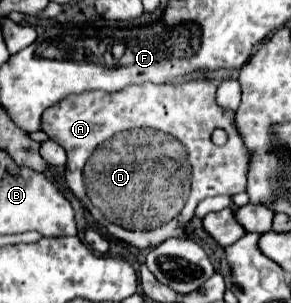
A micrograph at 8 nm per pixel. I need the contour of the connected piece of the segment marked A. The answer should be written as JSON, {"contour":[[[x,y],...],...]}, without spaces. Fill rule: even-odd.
{"contour":[[[187,79],[177,83],[165,83],[165,85],[127,85],[125,89],[117,93],[101,93],[101,89],[79,93],[73,97],[65,97],[65,101],[53,105],[53,109],[45,111],[45,117],[41,117],[41,131],[47,133],[49,139],[57,141],[67,151],[67,185],[73,191],[73,195],[85,205],[85,209],[93,215],[93,219],[103,225],[113,237],[117,237],[123,243],[129,243],[137,249],[153,249],[161,245],[161,241],[169,237],[185,237],[189,221],[195,217],[195,207],[205,197],[213,195],[237,195],[245,191],[247,187],[247,171],[249,171],[249,149],[245,149],[245,143],[241,141],[241,135],[235,127],[235,111],[223,109],[215,101],[217,85],[211,79]],[[133,127],[151,127],[159,129],[163,133],[169,133],[177,137],[189,153],[189,163],[193,169],[193,183],[189,199],[183,207],[183,211],[171,219],[167,225],[149,229],[149,231],[131,231],[121,229],[119,225],[113,225],[89,205],[89,197],[85,193],[83,175],[79,175],[85,167],[85,161],[93,155],[93,151],[115,133],[133,129]],[[215,129],[227,131],[227,143],[223,147],[217,147],[211,141],[211,133]]]}

